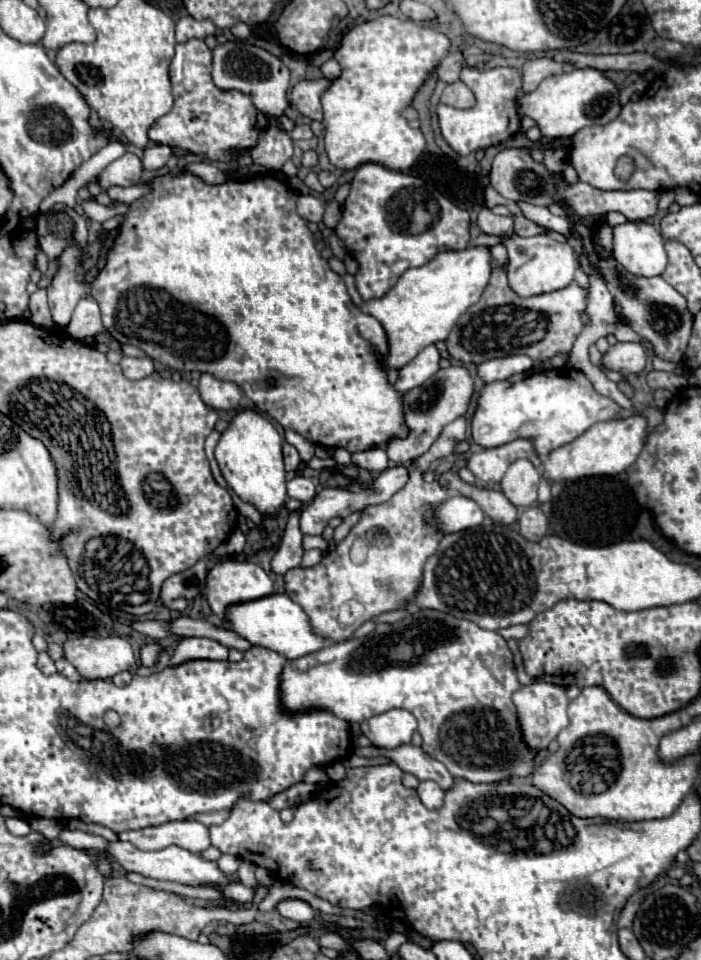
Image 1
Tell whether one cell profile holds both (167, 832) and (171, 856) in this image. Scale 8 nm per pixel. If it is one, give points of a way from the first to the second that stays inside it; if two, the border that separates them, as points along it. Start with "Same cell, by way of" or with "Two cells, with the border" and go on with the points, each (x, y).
Two cells, with the border (119, 840), (130, 842), (138, 849), (143, 849), (144, 851), (159, 851), (160, 849), (175, 845), (192, 853), (199, 854)

